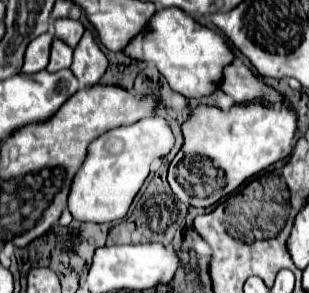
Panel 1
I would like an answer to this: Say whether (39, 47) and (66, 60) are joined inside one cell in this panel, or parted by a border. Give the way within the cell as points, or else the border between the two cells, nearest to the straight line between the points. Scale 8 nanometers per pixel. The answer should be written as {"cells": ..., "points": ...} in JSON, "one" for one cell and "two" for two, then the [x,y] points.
{"cells":"two","points":[[46,69],[46,66],[48,66],[49,64],[51,45],[55,37]]}

